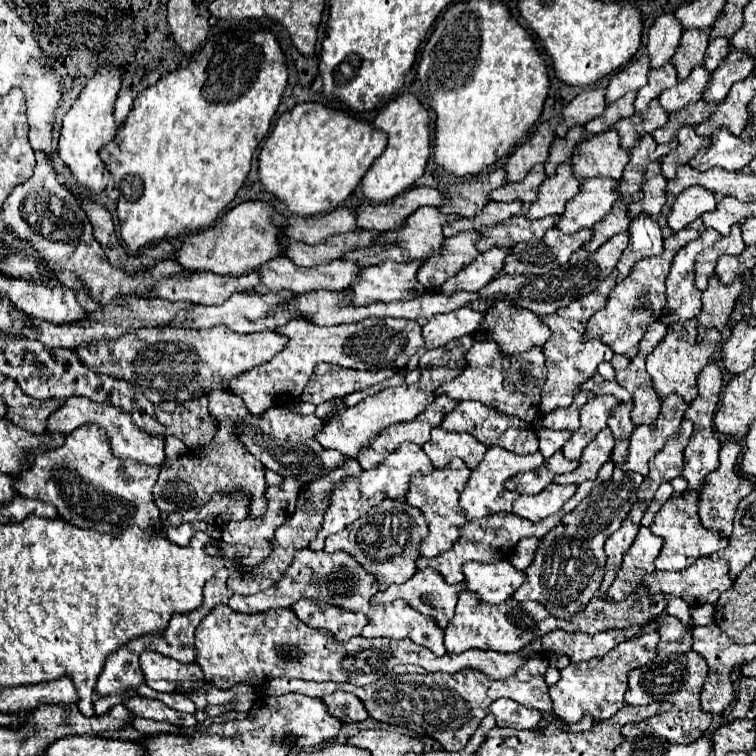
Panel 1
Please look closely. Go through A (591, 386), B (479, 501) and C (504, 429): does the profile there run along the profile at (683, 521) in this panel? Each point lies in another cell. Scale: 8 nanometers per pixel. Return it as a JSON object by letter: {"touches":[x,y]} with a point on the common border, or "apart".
{"A":"apart","B":"apart","C":"apart"}

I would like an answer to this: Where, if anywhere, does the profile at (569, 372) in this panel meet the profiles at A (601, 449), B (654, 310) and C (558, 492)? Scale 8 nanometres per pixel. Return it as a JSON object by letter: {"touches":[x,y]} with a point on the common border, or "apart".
{"A":"apart","B":{"touches":[596,312]},"C":"apart"}

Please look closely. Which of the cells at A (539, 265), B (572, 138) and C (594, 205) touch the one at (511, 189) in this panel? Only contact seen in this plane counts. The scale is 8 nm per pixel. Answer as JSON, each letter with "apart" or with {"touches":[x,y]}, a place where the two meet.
{"A":"apart","B":{"touches":[544,170]},"C":"apart"}

